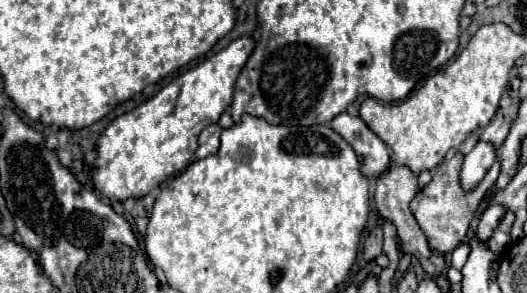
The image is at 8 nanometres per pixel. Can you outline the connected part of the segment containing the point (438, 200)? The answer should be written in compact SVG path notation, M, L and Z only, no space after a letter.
M454 151L432 171L432 181L426 187L422 187L410 203L410 210L418 221L420 229L424 231L428 245L434 253L450 253L468 237L472 219L476 217L480 203L484 201L486 193L492 189L492 185L496 183L498 175L500 175L500 161L496 161L488 169L484 179L472 191L462 189L460 169L462 169L462 153Z

